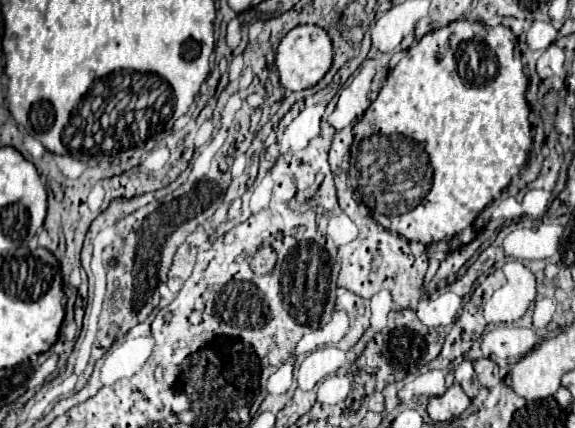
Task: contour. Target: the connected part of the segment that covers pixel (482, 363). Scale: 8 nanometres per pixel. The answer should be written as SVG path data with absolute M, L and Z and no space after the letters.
M482 358L476 362L476 376L478 376L478 382L480 386L492 390L496 386L500 386L500 376L498 376L498 364L492 362L490 358Z

